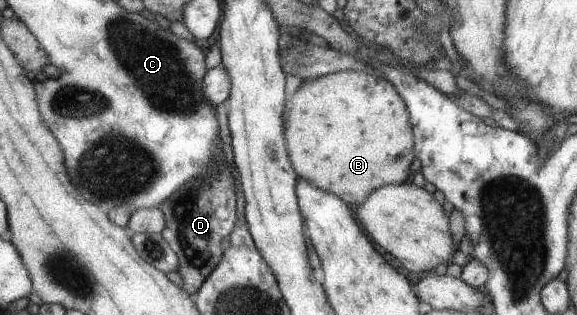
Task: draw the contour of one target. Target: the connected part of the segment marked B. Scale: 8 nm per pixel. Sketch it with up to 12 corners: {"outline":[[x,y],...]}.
{"outline":[[338,71],[285,104],[301,178],[360,206],[405,183],[413,126],[384,77]]}

